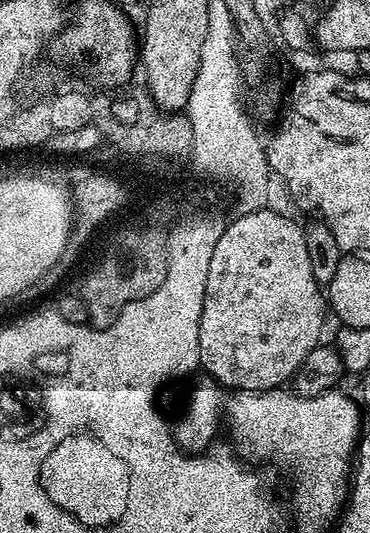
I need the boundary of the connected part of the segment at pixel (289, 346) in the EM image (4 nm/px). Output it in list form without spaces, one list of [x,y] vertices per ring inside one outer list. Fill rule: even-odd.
[[[268,210],[237,214],[237,219],[225,226],[218,245],[214,245],[214,257],[210,257],[210,269],[206,273],[206,293],[198,325],[200,367],[208,370],[221,387],[232,391],[272,391],[284,387],[298,365],[302,365],[306,353],[321,342],[320,334],[324,331],[326,295],[310,270],[305,228]]]

